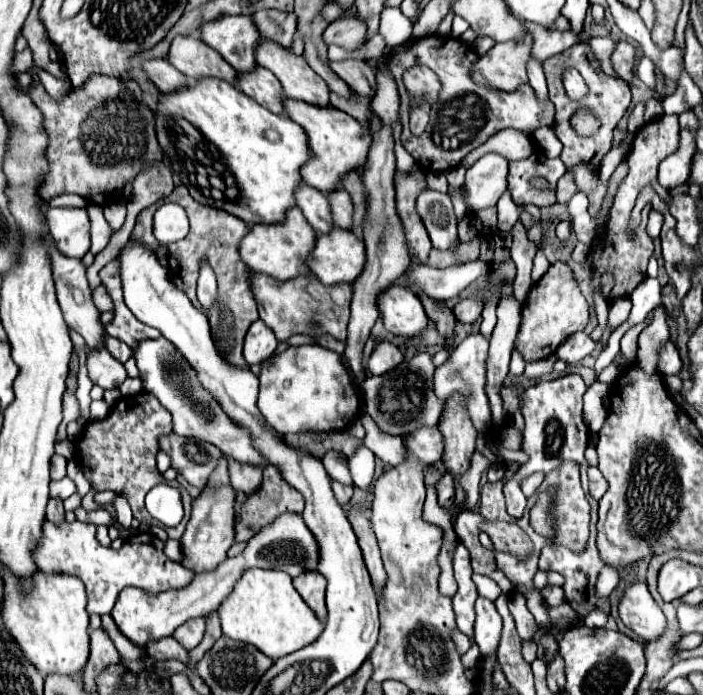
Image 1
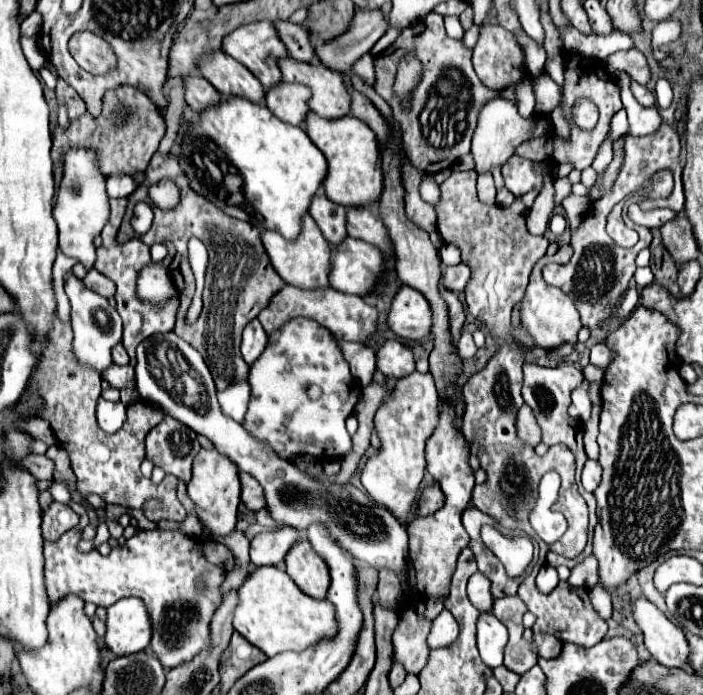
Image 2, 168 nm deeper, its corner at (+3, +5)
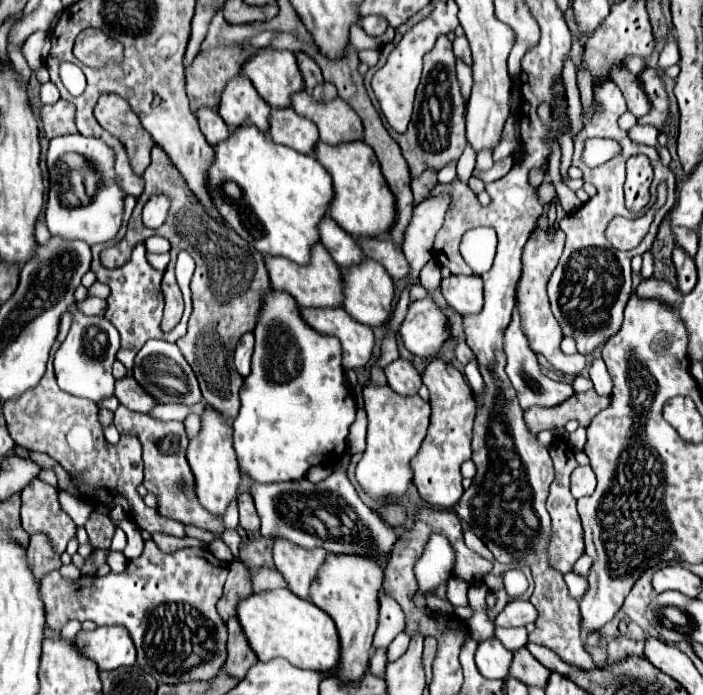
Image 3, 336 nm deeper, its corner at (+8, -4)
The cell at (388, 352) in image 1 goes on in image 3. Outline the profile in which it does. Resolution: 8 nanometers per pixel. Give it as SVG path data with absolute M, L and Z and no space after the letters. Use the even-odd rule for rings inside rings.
M402 357L386 365L384 373L390 389L400 395L416 395L418 387L422 385L420 373L414 369L414 365L408 359L402 359Z

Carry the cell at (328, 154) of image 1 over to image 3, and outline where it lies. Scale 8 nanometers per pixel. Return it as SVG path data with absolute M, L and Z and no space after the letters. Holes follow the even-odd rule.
M318 141L312 153L334 181L334 197L328 207L328 215L352 237L384 235L394 223L394 195L382 177L380 165L374 165L372 147L364 141L342 143L342 147L330 147Z

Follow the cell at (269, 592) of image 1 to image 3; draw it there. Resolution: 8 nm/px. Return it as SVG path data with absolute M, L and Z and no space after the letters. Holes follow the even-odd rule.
M290 589L252 593L238 601L236 619L246 635L250 649L260 661L284 657L300 669L330 671L338 665L338 633L334 621L310 601L302 601Z

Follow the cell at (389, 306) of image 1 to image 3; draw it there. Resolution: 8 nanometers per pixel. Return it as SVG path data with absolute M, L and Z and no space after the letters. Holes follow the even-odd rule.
M432 299L412 301L406 319L400 325L400 337L406 349L418 357L434 357L448 339L448 319Z

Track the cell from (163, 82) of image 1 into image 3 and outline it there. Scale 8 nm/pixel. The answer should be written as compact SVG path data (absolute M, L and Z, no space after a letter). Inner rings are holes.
M200 107L196 111L196 117L198 117L198 123L200 123L200 131L204 133L204 137L210 145L216 145L230 135L228 125L224 123L224 119L214 109Z

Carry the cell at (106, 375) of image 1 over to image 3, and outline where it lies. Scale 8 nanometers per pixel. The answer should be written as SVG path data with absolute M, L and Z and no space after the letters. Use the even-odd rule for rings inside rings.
M124 377L116 381L116 397L122 405L138 413L148 413L156 405L156 401L146 395L146 391L136 383L134 377Z

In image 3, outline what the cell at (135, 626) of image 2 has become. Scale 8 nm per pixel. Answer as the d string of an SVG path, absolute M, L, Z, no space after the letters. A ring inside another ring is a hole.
M96 627L94 631L80 631L74 639L76 647L96 661L98 669L112 671L136 663L136 647L124 627Z

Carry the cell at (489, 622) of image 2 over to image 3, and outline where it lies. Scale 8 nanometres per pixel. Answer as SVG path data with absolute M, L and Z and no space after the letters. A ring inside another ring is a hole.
M496 637L478 643L476 667L486 679L506 679L510 661L512 661L512 651L508 651Z

